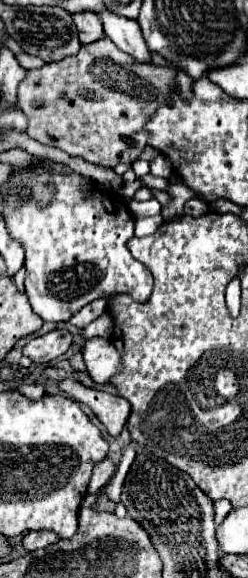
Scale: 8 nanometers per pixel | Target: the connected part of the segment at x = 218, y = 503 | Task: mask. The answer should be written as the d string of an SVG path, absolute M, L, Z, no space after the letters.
M215 500L213 506L215 506L215 524L221 524L225 520L225 516L229 514L229 510L231 510L229 500Z

